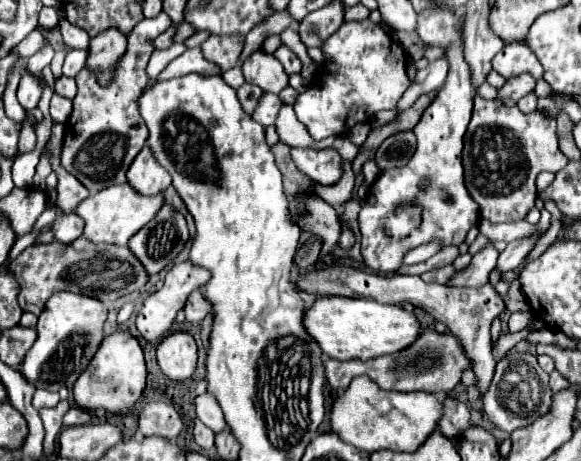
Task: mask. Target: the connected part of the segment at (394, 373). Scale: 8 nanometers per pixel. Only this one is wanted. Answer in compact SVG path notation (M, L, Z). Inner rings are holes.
M432 329L422 331L422 339L408 347L406 351L398 351L398 355L386 355L386 359L374 359L374 363L358 363L328 359L324 361L326 381L334 391L344 391L350 385L350 379L356 375L366 375L380 389L392 391L424 391L424 393L450 393L462 379L462 373L472 367L466 357L462 343L452 333L436 333Z

